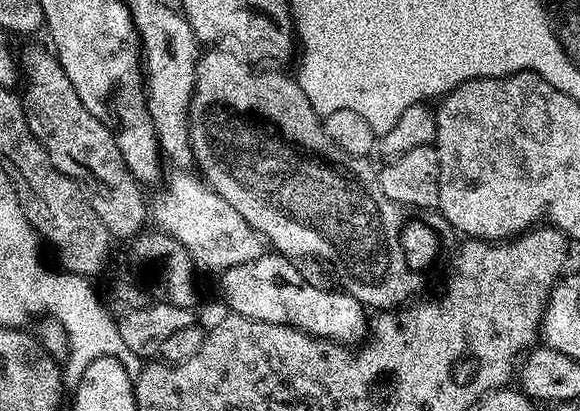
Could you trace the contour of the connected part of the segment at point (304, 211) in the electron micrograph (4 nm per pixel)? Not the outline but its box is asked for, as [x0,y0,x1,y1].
[188,47,422,311]

